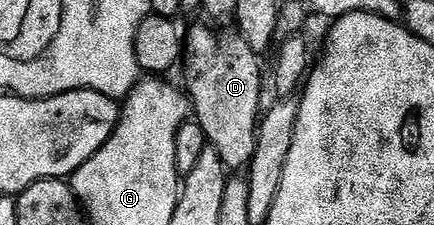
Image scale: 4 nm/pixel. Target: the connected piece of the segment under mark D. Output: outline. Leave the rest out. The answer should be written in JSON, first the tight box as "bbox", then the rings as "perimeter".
{"bbox":[182,25,262,172],"perimeter":[[[211,25],[208,26],[196,26],[192,31],[187,31],[186,37],[182,42],[182,67],[184,66],[184,83],[182,83],[183,89],[186,91],[186,97],[190,103],[191,113],[194,115],[194,120],[202,128],[204,133],[205,143],[211,149],[216,151],[217,156],[220,158],[220,163],[224,166],[225,171],[228,172],[244,172],[248,167],[252,165],[252,157],[256,151],[256,131],[258,129],[258,123],[262,117],[262,106],[260,110],[260,62],[261,59],[257,55],[253,54],[250,47],[246,44],[246,40],[240,37],[239,33],[231,32],[232,34],[219,34],[216,29]]]}

